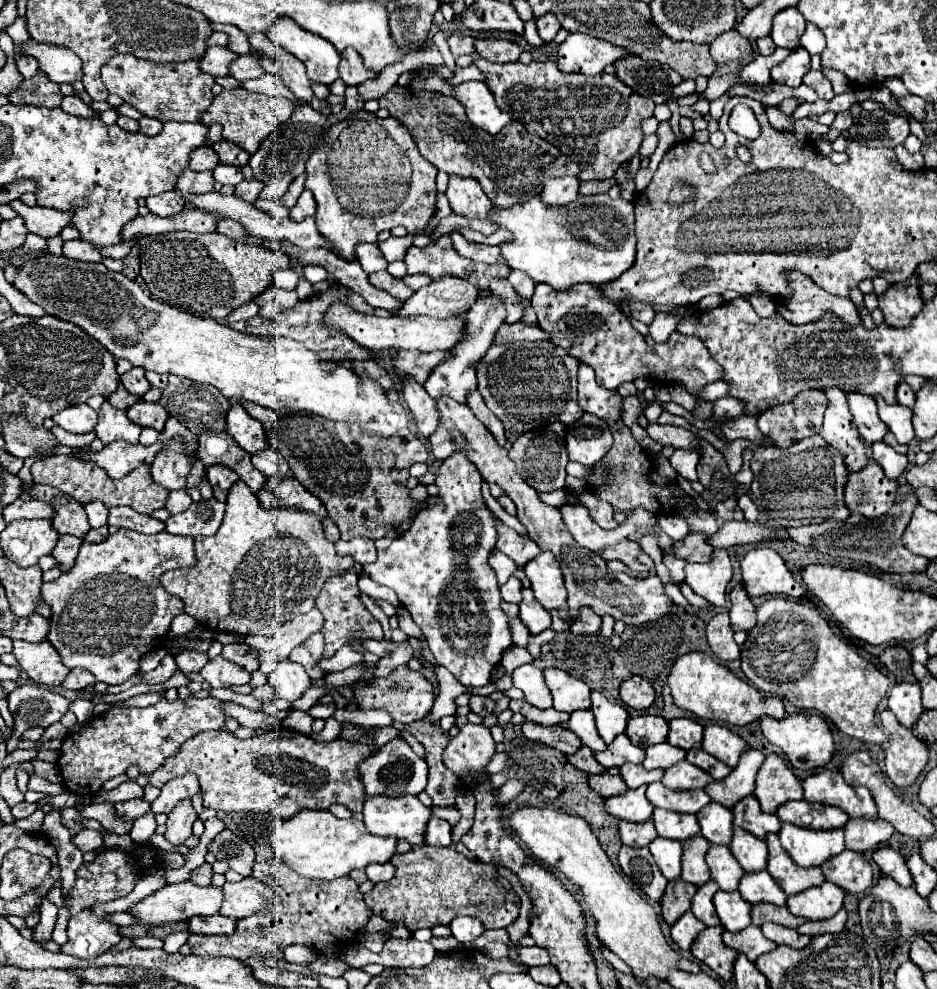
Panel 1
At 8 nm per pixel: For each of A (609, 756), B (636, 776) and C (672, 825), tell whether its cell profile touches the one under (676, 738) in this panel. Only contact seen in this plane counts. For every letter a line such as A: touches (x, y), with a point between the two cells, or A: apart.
A: apart
B: apart
C: apart

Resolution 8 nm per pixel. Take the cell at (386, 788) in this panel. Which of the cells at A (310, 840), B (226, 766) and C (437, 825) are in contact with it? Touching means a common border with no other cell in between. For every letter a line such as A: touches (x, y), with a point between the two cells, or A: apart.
A: apart
B: touches (358, 775)
C: apart

